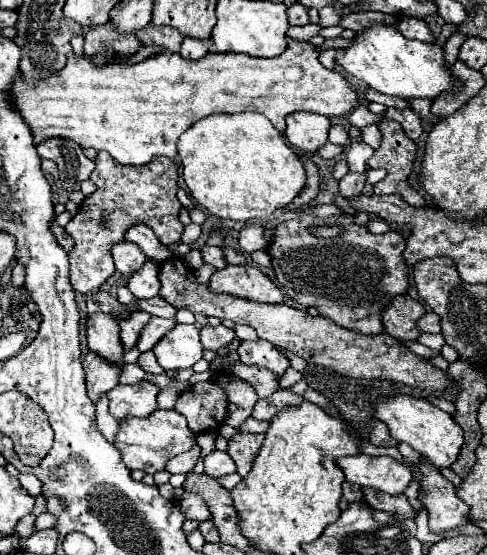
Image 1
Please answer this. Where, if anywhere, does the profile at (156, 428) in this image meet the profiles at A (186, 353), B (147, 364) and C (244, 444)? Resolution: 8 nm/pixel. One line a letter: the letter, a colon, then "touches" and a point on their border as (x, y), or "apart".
A: apart
B: apart
C: apart

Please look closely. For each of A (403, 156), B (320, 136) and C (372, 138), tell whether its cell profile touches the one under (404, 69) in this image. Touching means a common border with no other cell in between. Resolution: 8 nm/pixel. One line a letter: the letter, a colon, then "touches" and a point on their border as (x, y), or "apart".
A: apart
B: apart
C: apart

